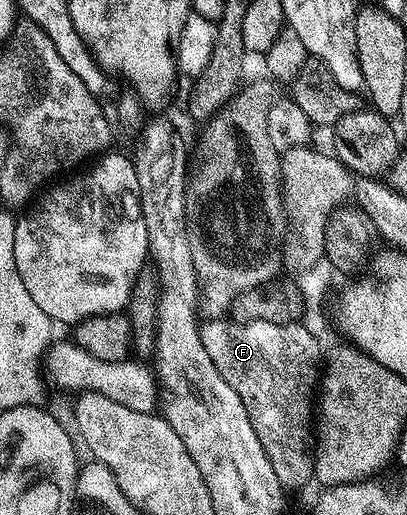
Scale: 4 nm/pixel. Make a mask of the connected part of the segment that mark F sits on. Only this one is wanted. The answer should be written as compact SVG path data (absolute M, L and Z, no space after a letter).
M204 320L200 335L210 360L222 372L222 380L238 392L250 416L250 424L262 448L274 464L274 476L289 491L313 481L314 399L322 377L320 338L303 324L282 324L257 320L236 323L231 320Z

